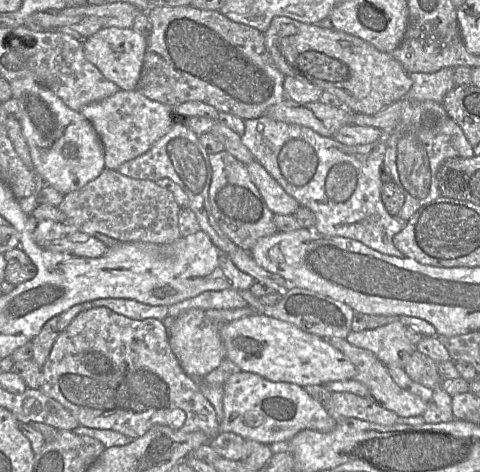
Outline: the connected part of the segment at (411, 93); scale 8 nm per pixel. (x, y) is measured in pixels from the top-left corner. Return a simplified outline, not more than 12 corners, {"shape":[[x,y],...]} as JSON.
{"shape":[[454,68],[410,73],[402,99],[442,103],[455,87]]}

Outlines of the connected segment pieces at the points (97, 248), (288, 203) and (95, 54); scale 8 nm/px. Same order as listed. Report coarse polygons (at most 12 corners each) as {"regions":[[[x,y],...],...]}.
{"regions":[[[37,222],[34,240],[45,250],[98,258],[108,246],[66,223]],[[258,161],[247,169],[274,214],[294,215],[299,202]],[[108,27],[83,40],[85,58],[135,90],[147,38]]]}

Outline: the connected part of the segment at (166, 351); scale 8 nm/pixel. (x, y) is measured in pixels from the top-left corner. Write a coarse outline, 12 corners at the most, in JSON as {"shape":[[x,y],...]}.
{"shape":[[82,311],[39,389],[135,440],[168,412],[219,434],[157,319]]}

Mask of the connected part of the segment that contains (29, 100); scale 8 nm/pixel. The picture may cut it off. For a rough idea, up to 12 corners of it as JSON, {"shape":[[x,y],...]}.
{"shape":[[32,78],[9,83],[33,172],[64,195],[97,178],[93,125]]}

